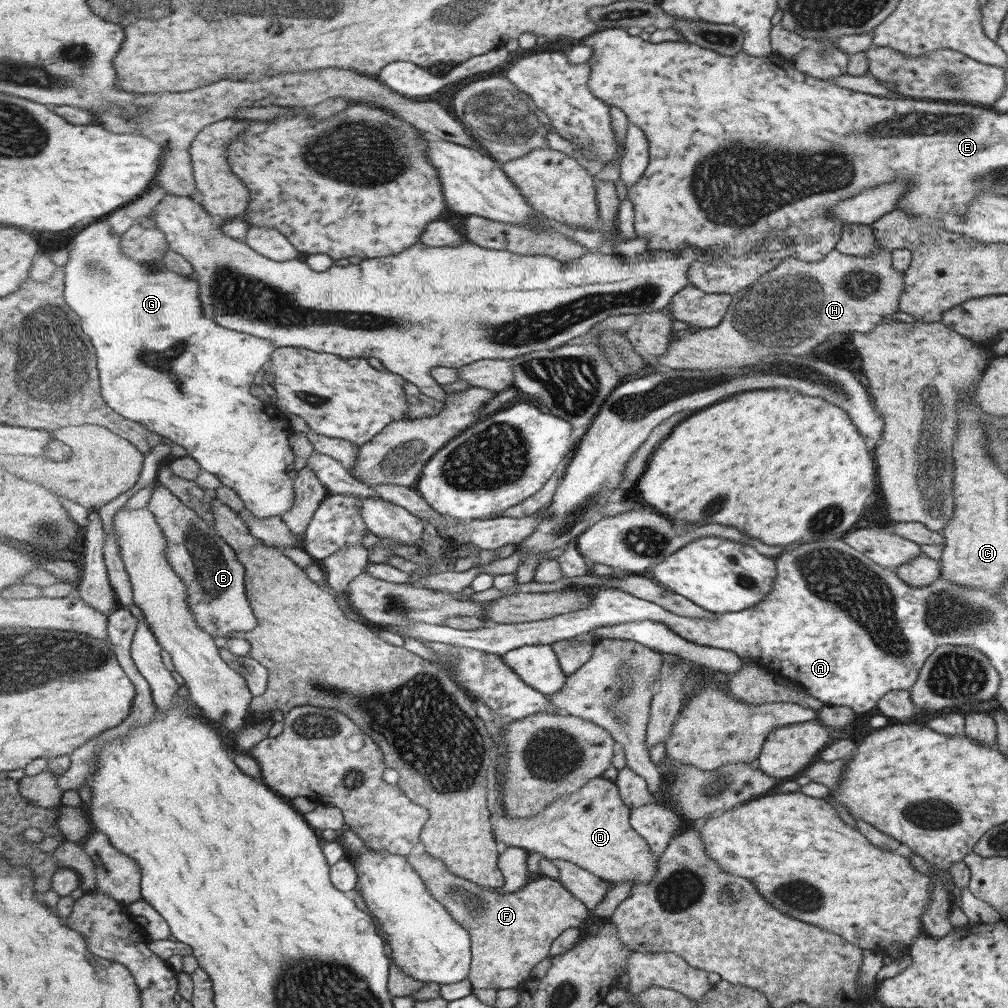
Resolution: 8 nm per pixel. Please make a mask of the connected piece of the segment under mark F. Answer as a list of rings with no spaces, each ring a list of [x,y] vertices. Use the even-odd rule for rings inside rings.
[[[428,852],[407,856],[423,876],[435,898],[452,912],[455,920],[472,936],[472,969],[474,989],[515,989],[533,979],[531,972],[539,962],[550,957],[555,943],[567,930],[581,928],[593,916],[588,906],[560,880],[543,877],[531,881],[519,892],[501,893],[499,888],[483,887],[463,876],[457,876],[441,860]]]

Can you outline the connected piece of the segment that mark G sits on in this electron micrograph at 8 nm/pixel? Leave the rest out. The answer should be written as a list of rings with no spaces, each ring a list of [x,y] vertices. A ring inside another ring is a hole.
[[[99,220],[97,224],[91,224],[89,228],[85,228],[85,232],[81,230],[68,246],[70,250],[68,262],[65,264],[64,271],[66,274],[66,299],[67,304],[76,311],[82,321],[82,328],[85,328],[87,336],[90,336],[96,351],[98,352],[98,367],[102,380],[102,395],[111,408],[115,409],[125,418],[139,422],[149,430],[155,431],[159,436],[165,438],[167,442],[175,443],[183,446],[188,452],[188,456],[195,458],[199,462],[199,466],[205,471],[215,474],[221,483],[233,490],[243,498],[246,509],[257,518],[269,518],[275,516],[287,515],[293,506],[295,506],[295,486],[293,486],[293,478],[287,476],[287,468],[289,464],[295,462],[295,452],[291,452],[291,444],[289,444],[289,436],[292,434],[289,420],[281,416],[281,412],[273,404],[265,404],[259,401],[253,394],[253,382],[257,372],[263,369],[267,363],[271,362],[276,346],[272,340],[262,339],[244,332],[235,332],[229,330],[223,325],[217,324],[215,320],[203,320],[203,306],[199,300],[200,284],[192,278],[192,276],[183,276],[171,269],[165,269],[158,263],[149,263],[138,261],[127,253],[121,247],[122,235],[113,233],[113,228],[108,221]],[[273,482],[281,482],[283,486],[261,486],[261,484],[273,484]]]

